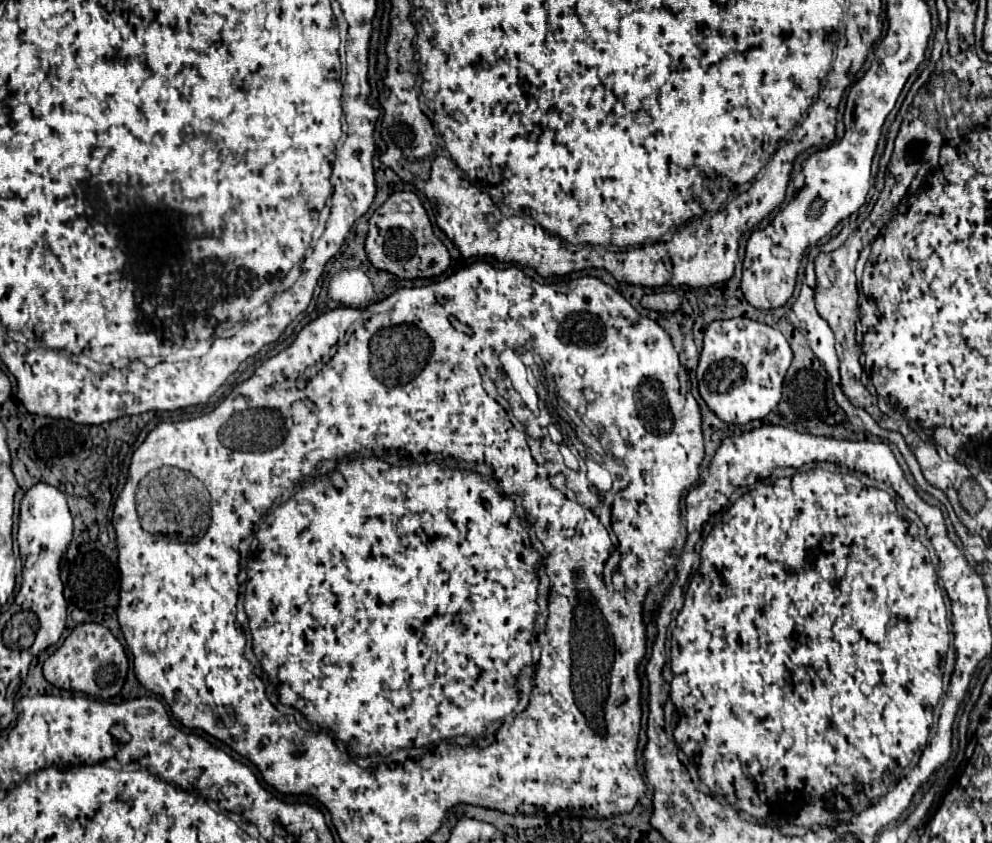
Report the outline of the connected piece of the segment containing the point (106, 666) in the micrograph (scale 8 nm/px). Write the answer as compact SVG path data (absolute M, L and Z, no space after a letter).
M99 623L77 625L65 639L65 643L43 663L43 675L51 685L67 691L83 691L87 695L103 699L115 697L123 689L127 669L129 659L123 645L115 639L115 635L107 627Z

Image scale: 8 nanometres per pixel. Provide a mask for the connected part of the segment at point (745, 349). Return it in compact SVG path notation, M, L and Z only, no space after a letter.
M745 317L713 321L703 335L703 351L697 367L699 395L725 423L749 423L765 419L781 401L783 377L793 353L781 331Z

